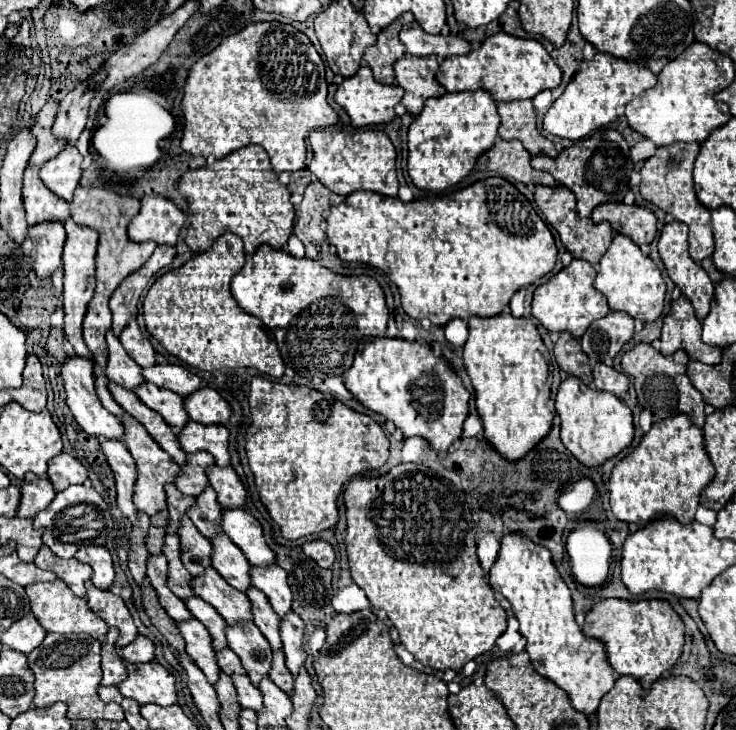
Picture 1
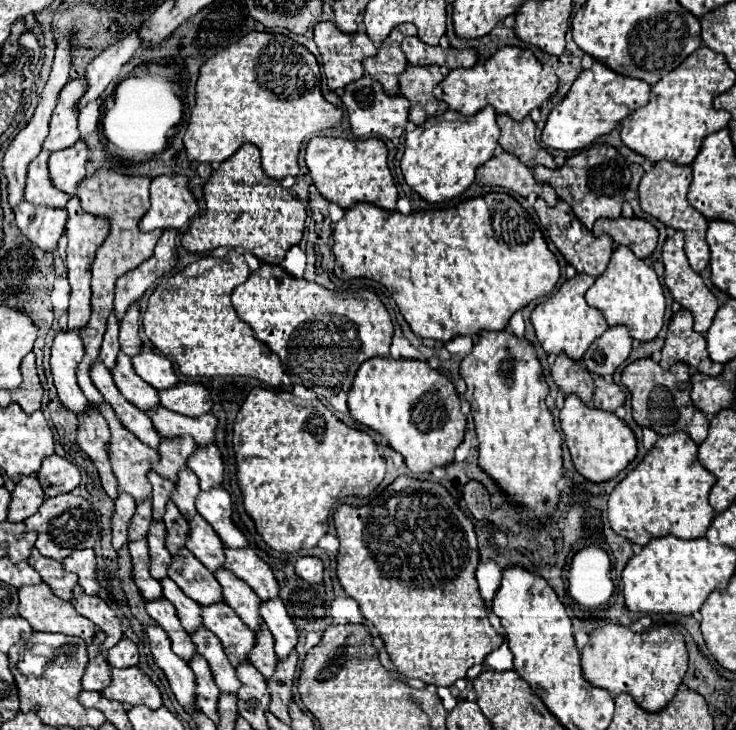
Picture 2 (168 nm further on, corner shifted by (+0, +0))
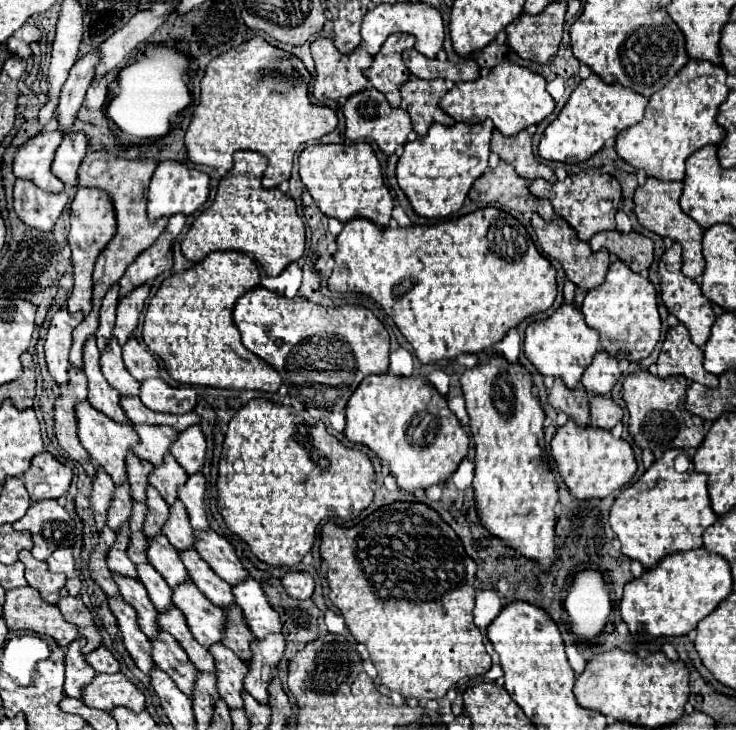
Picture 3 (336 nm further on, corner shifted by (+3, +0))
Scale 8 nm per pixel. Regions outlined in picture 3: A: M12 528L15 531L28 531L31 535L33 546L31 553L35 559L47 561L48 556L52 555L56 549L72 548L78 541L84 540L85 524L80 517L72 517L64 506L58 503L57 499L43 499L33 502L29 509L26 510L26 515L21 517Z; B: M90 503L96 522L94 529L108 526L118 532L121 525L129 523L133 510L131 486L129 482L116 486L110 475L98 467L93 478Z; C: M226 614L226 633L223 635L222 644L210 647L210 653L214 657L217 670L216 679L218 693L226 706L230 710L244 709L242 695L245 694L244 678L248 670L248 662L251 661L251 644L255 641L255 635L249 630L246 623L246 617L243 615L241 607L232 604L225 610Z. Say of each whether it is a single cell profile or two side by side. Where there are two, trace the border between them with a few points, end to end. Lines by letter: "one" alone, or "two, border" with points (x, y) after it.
A: one
B: two, border (116, 486), (113, 499), (107, 511), (107, 518), (105, 520), (107, 525)
C: two, border (222, 644), (235, 653), (247, 663)

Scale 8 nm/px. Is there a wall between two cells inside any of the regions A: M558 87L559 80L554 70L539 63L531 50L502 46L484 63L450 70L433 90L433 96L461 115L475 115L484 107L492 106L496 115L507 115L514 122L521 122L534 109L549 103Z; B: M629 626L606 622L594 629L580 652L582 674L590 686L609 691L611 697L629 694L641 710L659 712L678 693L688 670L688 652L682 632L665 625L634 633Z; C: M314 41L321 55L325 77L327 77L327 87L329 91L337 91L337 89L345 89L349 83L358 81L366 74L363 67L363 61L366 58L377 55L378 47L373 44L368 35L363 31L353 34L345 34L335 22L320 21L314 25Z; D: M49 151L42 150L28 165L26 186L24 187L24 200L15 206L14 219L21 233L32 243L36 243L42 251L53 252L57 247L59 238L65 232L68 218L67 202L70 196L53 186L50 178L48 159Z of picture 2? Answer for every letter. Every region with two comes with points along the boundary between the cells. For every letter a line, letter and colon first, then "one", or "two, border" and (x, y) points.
A: one
B: one
C: one
D: two, border (24, 200), (45, 205), (65, 208)

